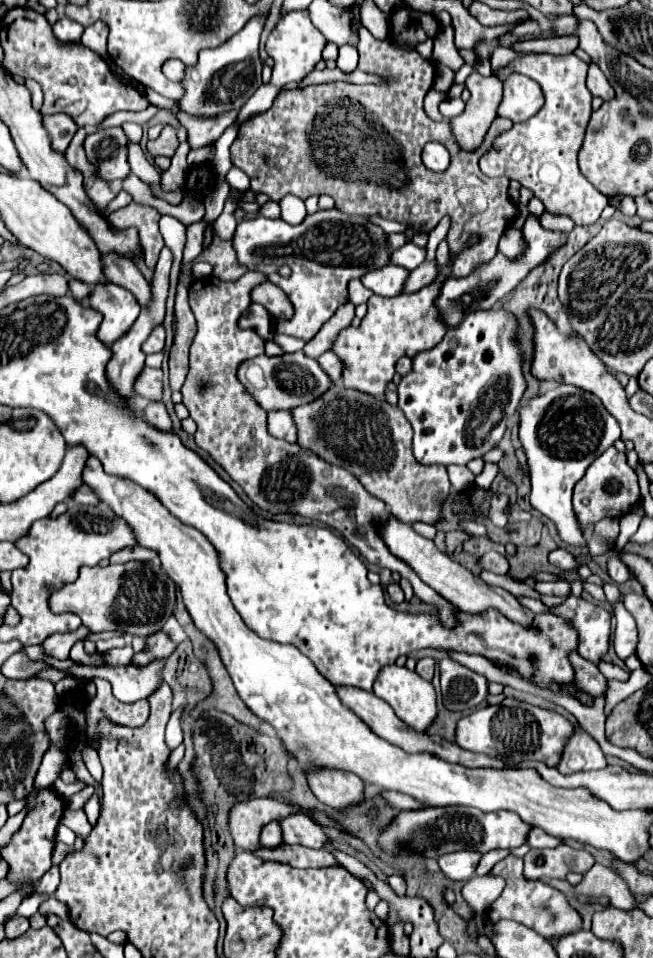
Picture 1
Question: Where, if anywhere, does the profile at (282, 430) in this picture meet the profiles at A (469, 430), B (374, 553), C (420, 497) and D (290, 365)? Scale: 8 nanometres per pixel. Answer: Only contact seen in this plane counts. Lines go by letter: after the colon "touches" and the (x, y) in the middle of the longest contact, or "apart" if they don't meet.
A: apart
B: touches (276, 436)
C: touches (295, 426)
D: touches (279, 410)

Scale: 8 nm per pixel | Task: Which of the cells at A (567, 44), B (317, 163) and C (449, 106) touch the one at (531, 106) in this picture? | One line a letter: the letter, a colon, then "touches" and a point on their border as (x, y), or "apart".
A: apart
B: touches (507, 118)
C: apart

